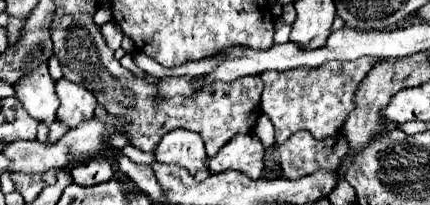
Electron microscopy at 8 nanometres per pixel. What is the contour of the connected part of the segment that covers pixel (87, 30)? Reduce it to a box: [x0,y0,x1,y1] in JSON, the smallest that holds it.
[50,16,264,156]

